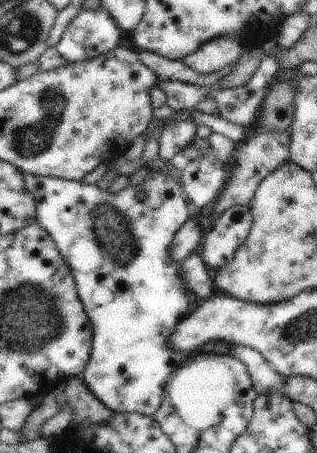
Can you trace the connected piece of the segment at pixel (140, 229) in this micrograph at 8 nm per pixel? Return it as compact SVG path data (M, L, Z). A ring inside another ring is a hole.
M150 169L145 182L137 186L128 186L117 194L112 194L108 190L101 190L95 184L85 184L74 180L34 176L31 174L24 174L23 177L25 189L33 196L36 203L36 221L44 231L50 234L50 237L55 241L58 251L61 253L62 259L68 264L70 273L74 276L76 282L76 291L82 302L82 307L93 327L91 356L82 373L83 380L92 390L92 393L113 413L138 412L147 416L153 416L163 402L164 386L170 374L178 369L184 363L184 359L186 359L186 352L177 352L169 346L168 337L170 337L175 325L193 309L192 305L188 303L192 296L181 285L182 280L179 276L181 263L172 262L169 253L169 247L176 232L188 221L188 218L192 217L186 205L187 198L181 190L181 183L170 179L163 173Z

